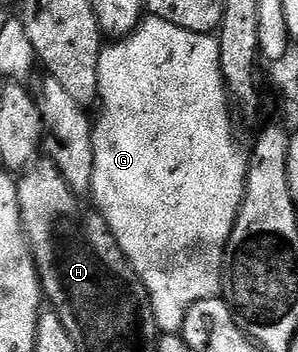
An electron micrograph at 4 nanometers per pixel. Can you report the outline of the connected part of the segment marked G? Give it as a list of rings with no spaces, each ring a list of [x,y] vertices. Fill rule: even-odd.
[[[144,18],[126,39],[108,42],[100,53],[98,102],[103,103],[103,112],[99,119],[97,115],[97,122],[93,127],[93,181],[90,194],[95,195],[94,206],[109,225],[123,256],[130,261],[131,268],[137,273],[142,290],[147,292],[156,328],[164,335],[178,335],[183,330],[185,313],[189,308],[197,305],[197,301],[214,299],[220,294],[223,286],[223,254],[247,188],[248,156],[235,144],[236,128],[233,126],[227,88],[223,85],[223,74],[219,68],[218,38],[214,34],[189,33],[189,29],[169,25],[169,21],[164,19]]]

